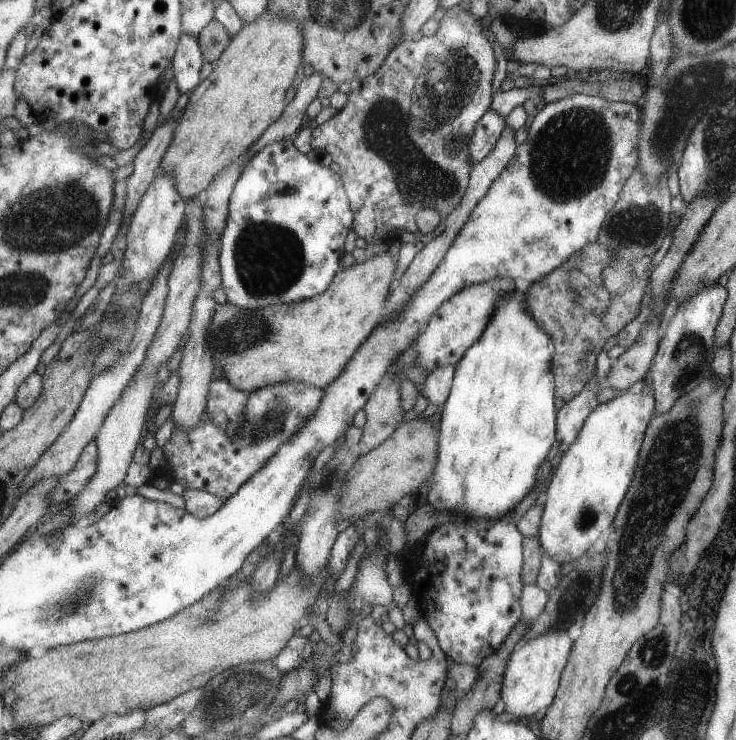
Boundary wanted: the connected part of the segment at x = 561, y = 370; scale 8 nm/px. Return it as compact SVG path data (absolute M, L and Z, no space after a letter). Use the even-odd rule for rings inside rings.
M595 242L528 288L528 310L555 346L552 362L557 376L557 400L572 401L585 389L595 378L597 359L606 342L638 317L649 286L651 263L650 256L634 262L618 259ZM584 351L589 354L580 363L583 354L579 353Z

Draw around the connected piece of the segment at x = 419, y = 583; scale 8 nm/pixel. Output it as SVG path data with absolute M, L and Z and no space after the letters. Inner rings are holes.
M456 518L443 523L428 534L418 557L408 557L402 550L399 559L404 565L405 579L414 583L421 616L437 637L438 645L454 663L477 668L510 636L520 622L520 590L522 589L522 534L507 520L470 523Z

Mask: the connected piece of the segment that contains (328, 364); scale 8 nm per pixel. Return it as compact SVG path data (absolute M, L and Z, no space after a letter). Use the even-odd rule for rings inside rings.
M387 251L370 256L364 263L354 264L347 270L340 270L329 288L313 299L260 310L240 309L228 302L219 305L207 331L207 342L215 363L223 369L223 376L234 388L247 394L286 381L305 383L320 389L328 388L343 374L362 344L383 322L384 303L391 294L396 269L397 262Z

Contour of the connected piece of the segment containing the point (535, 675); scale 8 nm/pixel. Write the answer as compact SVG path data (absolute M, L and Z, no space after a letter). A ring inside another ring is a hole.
M548 630L529 640L522 640L510 656L509 667L505 669L504 687L501 689L501 706L517 718L546 712L557 697L560 674L569 663L570 648L573 646L567 631Z

